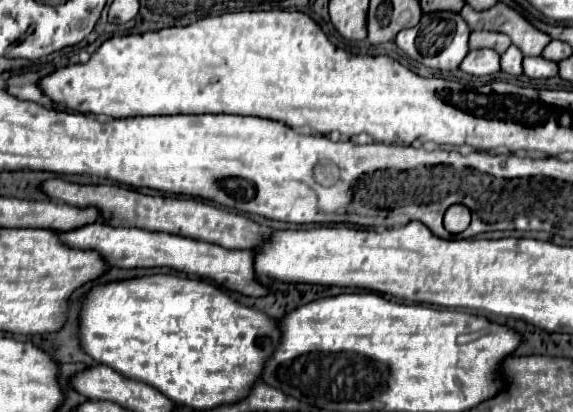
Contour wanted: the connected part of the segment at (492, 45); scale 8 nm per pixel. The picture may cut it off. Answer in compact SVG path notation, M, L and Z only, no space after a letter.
M476 31L470 33L470 41L468 41L470 49L496 49L496 53L504 53L510 47L510 39L502 33L494 33L494 31Z

